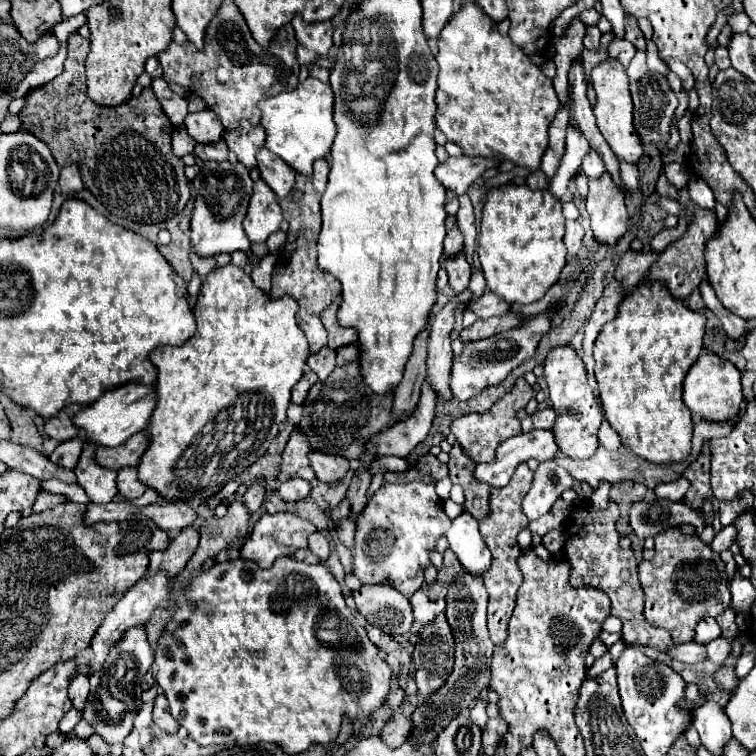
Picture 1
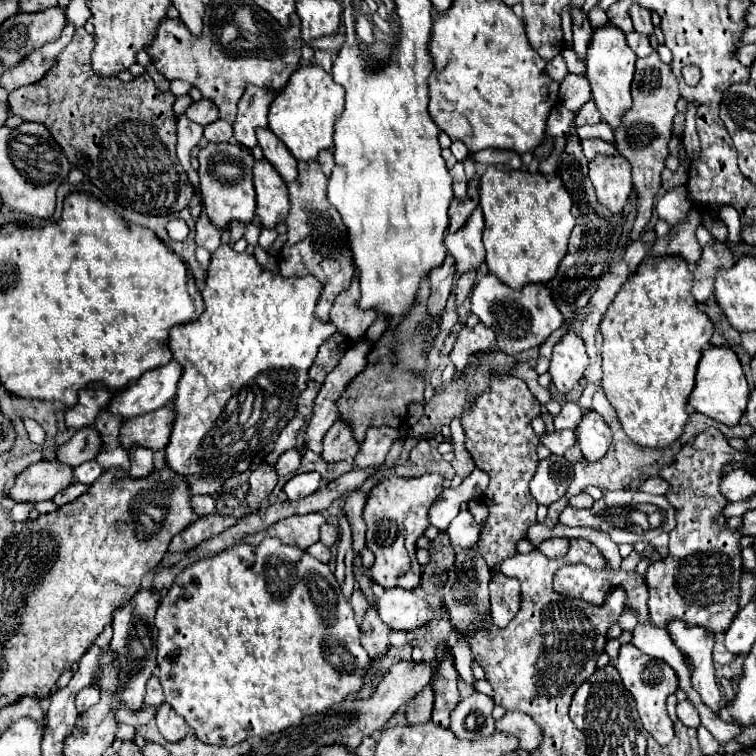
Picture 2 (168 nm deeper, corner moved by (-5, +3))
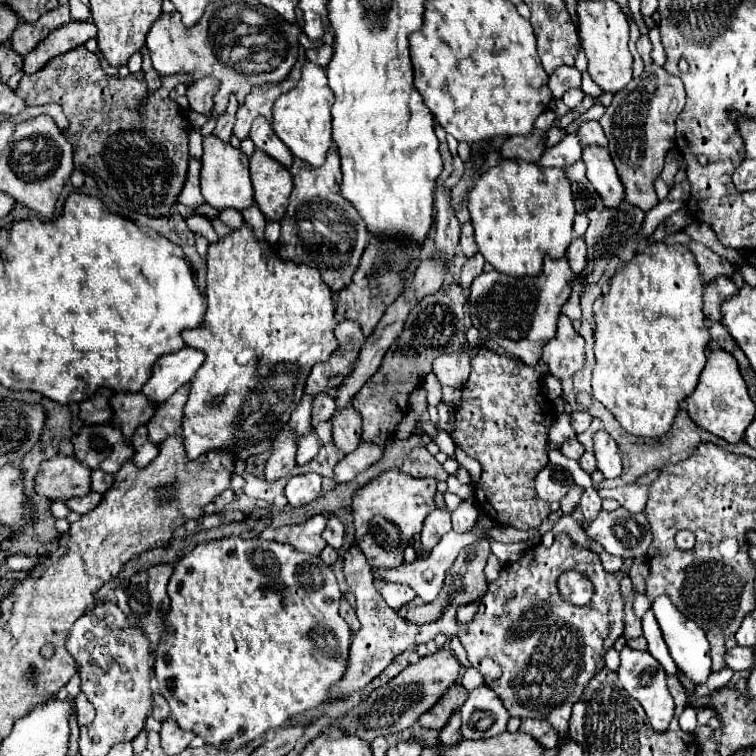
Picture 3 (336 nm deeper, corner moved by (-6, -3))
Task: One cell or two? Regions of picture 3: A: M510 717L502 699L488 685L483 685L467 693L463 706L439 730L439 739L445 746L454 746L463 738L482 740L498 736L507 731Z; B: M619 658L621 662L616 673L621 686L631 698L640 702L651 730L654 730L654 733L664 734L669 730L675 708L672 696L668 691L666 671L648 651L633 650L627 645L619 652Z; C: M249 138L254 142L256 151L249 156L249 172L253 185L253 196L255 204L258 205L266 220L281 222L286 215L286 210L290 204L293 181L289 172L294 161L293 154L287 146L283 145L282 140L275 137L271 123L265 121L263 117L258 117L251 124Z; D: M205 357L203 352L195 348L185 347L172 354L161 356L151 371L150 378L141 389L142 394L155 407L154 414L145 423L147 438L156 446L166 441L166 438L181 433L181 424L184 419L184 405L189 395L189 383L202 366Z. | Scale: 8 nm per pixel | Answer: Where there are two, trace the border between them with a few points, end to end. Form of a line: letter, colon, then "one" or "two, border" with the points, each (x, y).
A: two, border (459, 710), (460, 732), (463, 737)
B: one
C: two, border (256, 149), (261, 149), (288, 169)
D: two, border (188, 384), (183, 385), (155, 407)

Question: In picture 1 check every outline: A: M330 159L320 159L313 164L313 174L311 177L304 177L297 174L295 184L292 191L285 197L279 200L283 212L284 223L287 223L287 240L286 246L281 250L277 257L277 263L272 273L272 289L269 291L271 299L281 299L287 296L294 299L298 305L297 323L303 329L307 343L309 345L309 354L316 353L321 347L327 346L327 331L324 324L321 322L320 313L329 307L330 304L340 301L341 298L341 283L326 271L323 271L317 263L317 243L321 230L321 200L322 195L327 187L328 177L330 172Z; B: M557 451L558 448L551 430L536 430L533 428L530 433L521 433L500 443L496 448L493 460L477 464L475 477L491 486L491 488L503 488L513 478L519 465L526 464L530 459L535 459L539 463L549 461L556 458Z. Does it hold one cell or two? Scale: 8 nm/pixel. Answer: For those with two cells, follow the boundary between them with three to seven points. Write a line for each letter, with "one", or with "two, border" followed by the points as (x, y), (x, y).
A: one
B: one

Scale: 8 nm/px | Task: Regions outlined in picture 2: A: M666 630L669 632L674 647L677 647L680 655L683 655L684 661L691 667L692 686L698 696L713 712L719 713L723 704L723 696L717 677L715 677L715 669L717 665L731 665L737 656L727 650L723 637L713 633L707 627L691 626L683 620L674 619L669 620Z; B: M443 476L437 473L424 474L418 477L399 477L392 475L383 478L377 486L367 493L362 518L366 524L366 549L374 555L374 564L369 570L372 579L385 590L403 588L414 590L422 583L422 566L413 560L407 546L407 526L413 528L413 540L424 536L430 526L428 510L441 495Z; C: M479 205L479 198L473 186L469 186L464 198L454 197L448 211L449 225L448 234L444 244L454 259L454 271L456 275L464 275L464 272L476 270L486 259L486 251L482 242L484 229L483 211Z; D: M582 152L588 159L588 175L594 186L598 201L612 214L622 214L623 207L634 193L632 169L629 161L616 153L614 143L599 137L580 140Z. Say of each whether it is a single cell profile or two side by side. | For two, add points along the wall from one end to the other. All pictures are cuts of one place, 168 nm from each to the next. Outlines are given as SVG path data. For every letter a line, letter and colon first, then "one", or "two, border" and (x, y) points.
A: two, border (719, 636), (714, 641), (711, 651), (712, 660), (716, 665)
B: one
C: two, border (477, 206), (460, 227), (449, 233)
D: two, border (616, 153), (596, 154), (588, 161)

